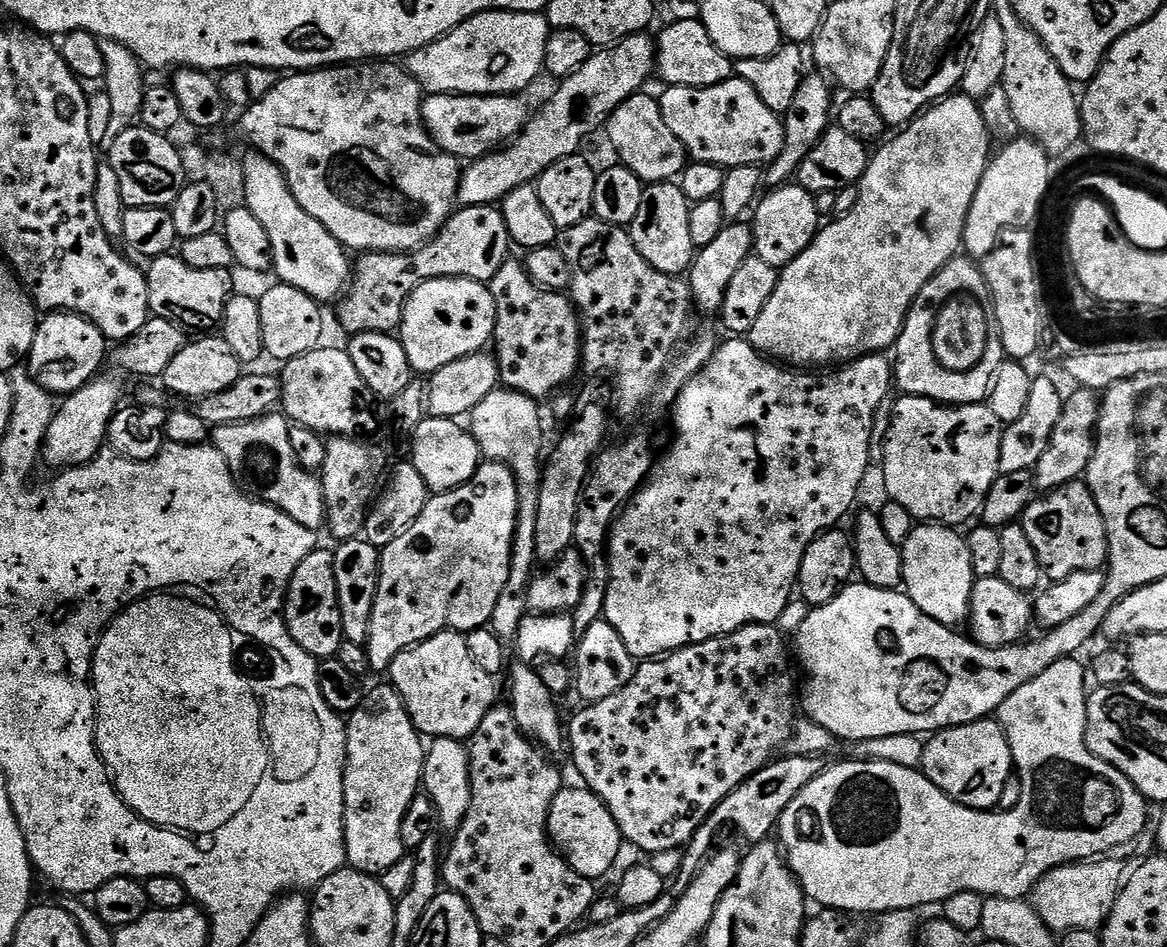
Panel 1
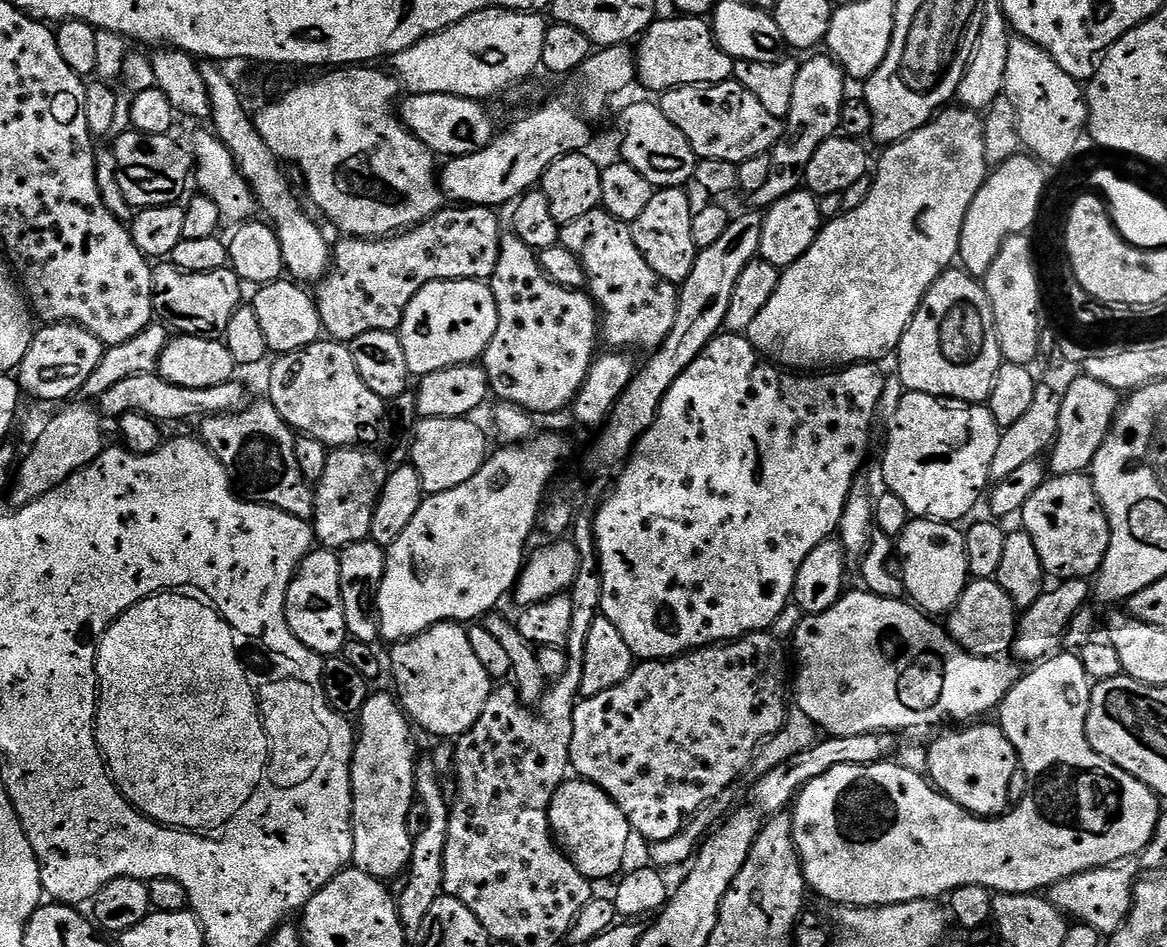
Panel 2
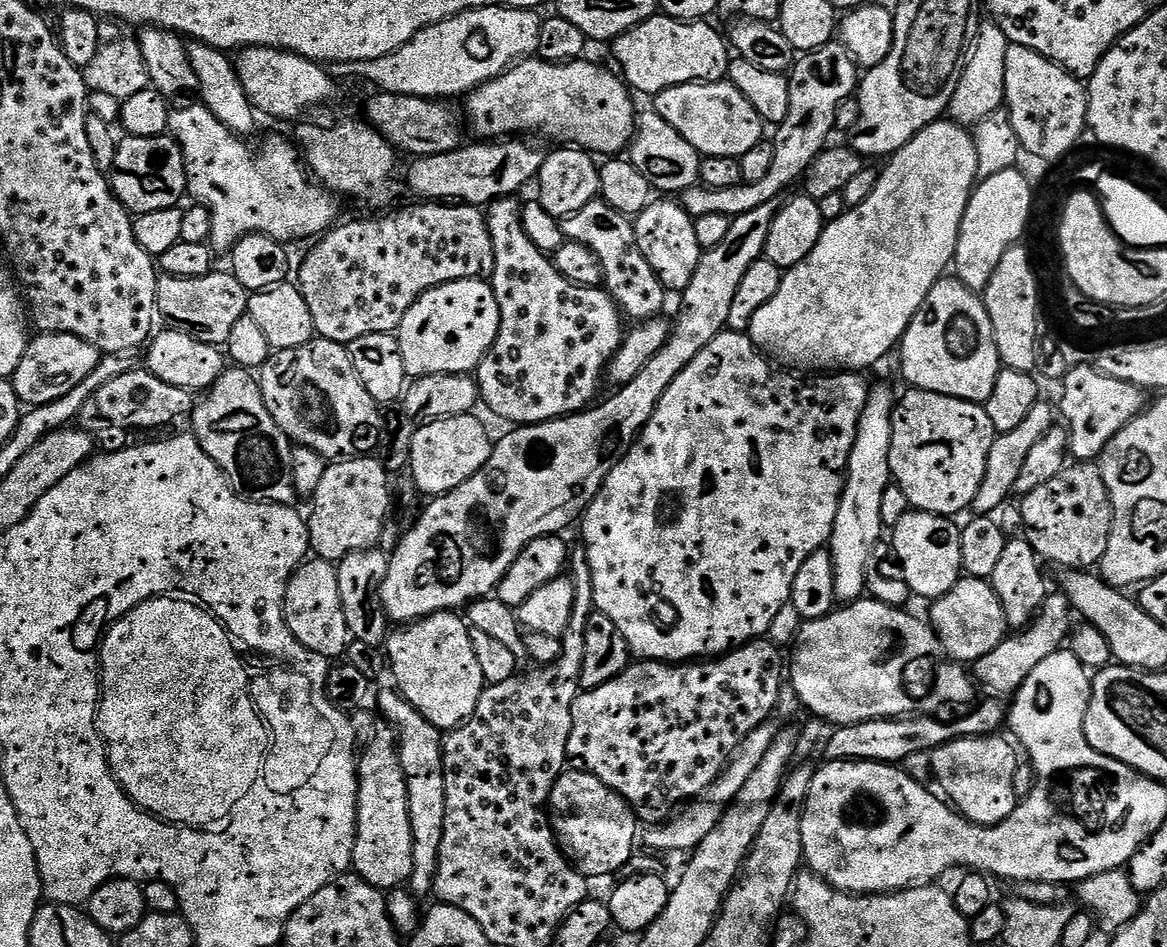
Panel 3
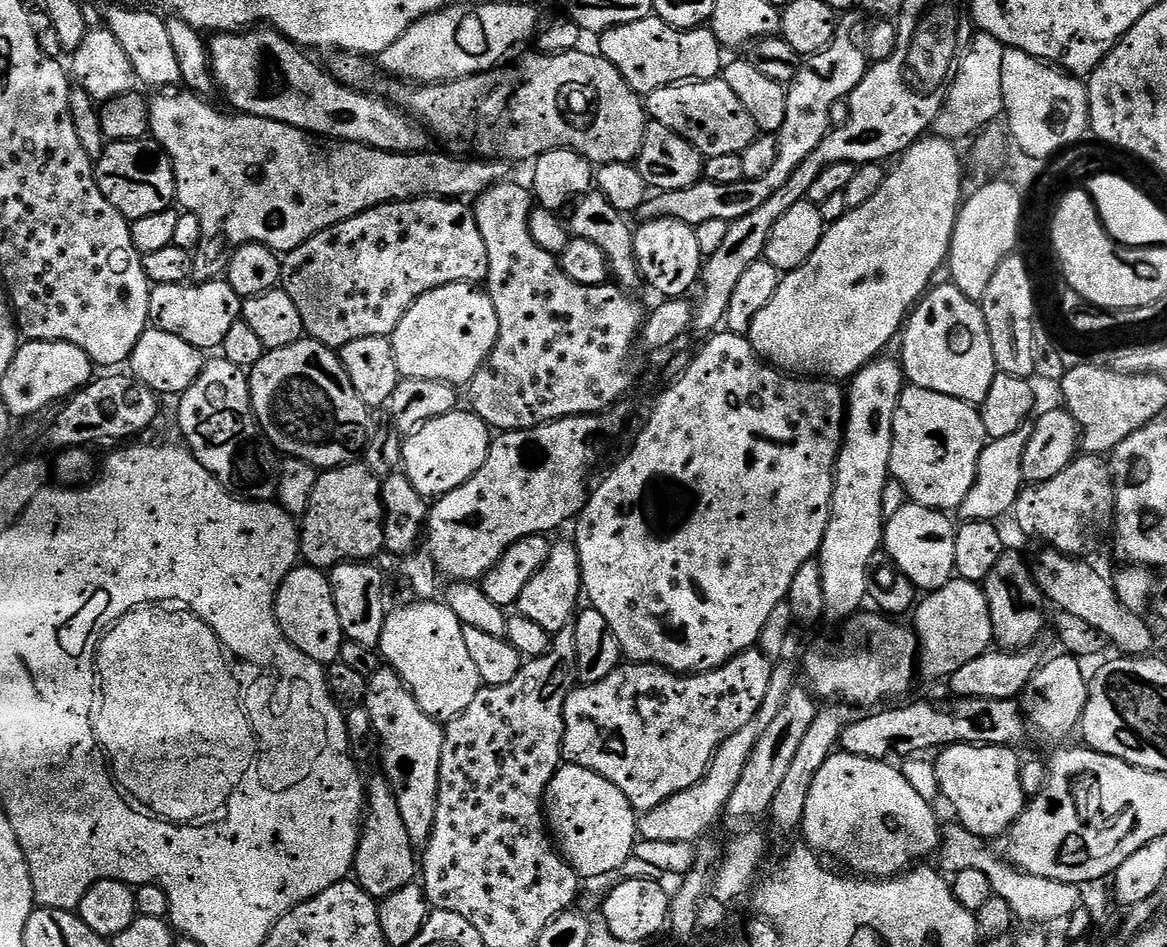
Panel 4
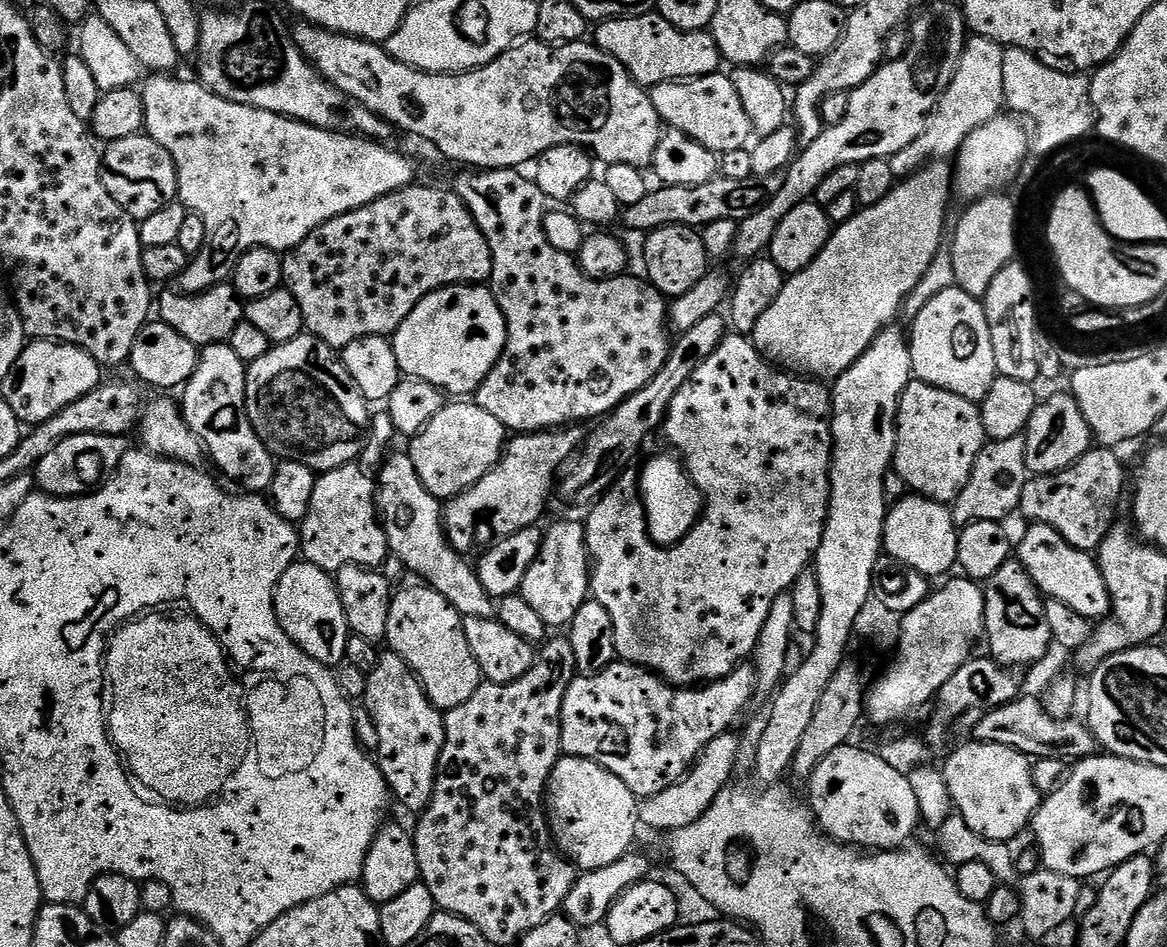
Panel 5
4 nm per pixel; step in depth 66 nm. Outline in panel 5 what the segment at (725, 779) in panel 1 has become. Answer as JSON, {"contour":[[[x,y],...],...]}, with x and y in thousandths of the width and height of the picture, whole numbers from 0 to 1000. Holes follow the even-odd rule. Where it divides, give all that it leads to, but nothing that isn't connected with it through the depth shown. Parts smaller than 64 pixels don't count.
{"contour":[[[525,699],[512,712],[497,712],[488,720],[485,737],[482,737],[480,792],[484,798],[508,803],[523,813],[523,817],[533,822],[533,826],[540,830],[546,843],[567,838],[567,834],[578,830],[590,816],[612,779],[628,768],[627,763],[637,754],[647,731],[650,731],[648,706],[641,699],[628,705],[627,711],[618,718],[599,724],[577,724],[549,702]]]}

